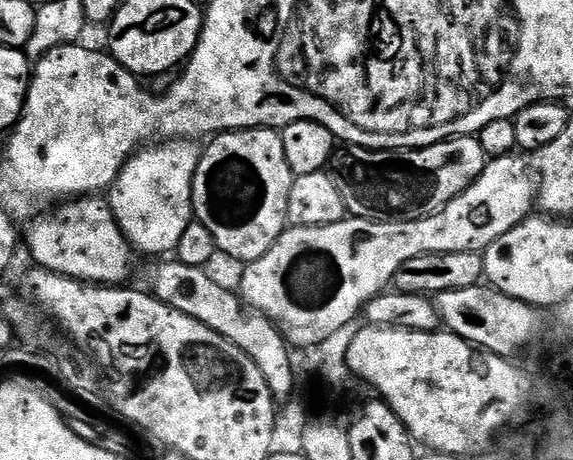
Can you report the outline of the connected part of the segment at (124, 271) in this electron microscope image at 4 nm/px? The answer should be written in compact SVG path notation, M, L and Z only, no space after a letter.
M82 196L79 198L74 198L72 200L66 201L64 205L60 208L62 210L57 210L54 214L41 214L37 219L34 220L33 223L29 226L29 231L24 231L23 234L23 242L29 245L29 254L34 258L36 265L40 267L42 270L50 270L51 272L55 272L56 274L61 274L64 278L74 278L75 280L79 280L80 282L91 282L98 286L125 286L128 283L128 278L133 274L133 257L135 257L135 251L133 246L127 239L123 236L123 232L119 228L119 224L115 220L115 216L111 212L111 208L109 207L108 201L104 197L101 196Z

